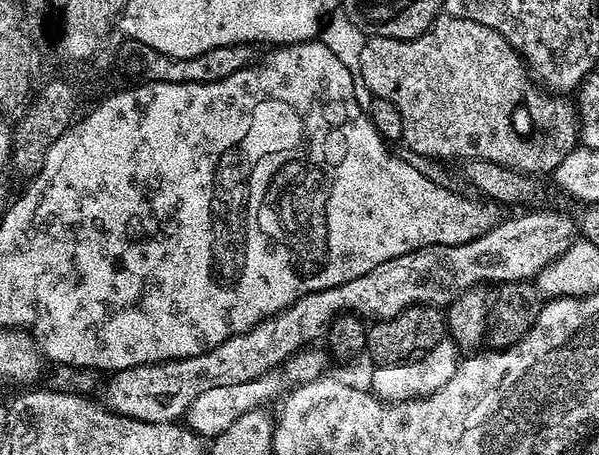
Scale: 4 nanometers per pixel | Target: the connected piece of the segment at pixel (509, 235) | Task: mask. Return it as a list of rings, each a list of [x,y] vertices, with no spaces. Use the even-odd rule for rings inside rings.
[[[525,213],[522,217],[513,217],[502,220],[487,235],[475,239],[471,243],[459,243],[458,245],[425,245],[422,249],[416,249],[413,253],[399,255],[395,259],[387,259],[387,263],[379,263],[367,275],[359,275],[359,279],[351,279],[347,283],[339,283],[335,287],[320,289],[314,293],[303,295],[295,303],[288,305],[281,313],[274,317],[268,317],[266,321],[260,321],[255,327],[251,327],[245,333],[235,333],[231,339],[219,343],[219,347],[211,347],[203,355],[184,357],[174,361],[157,361],[153,365],[137,365],[133,369],[119,369],[112,374],[113,377],[104,382],[105,408],[117,413],[121,417],[139,419],[143,423],[177,423],[185,416],[185,412],[194,403],[203,391],[211,387],[227,387],[234,383],[247,383],[247,379],[259,379],[267,371],[271,371],[279,363],[283,363],[293,353],[300,349],[312,346],[326,336],[329,324],[336,317],[344,313],[356,313],[362,319],[370,322],[386,321],[388,317],[399,315],[412,305],[436,305],[448,307],[460,293],[469,289],[484,286],[484,281],[528,281],[536,278],[545,265],[563,255],[573,246],[579,229],[569,217],[561,213]]]

